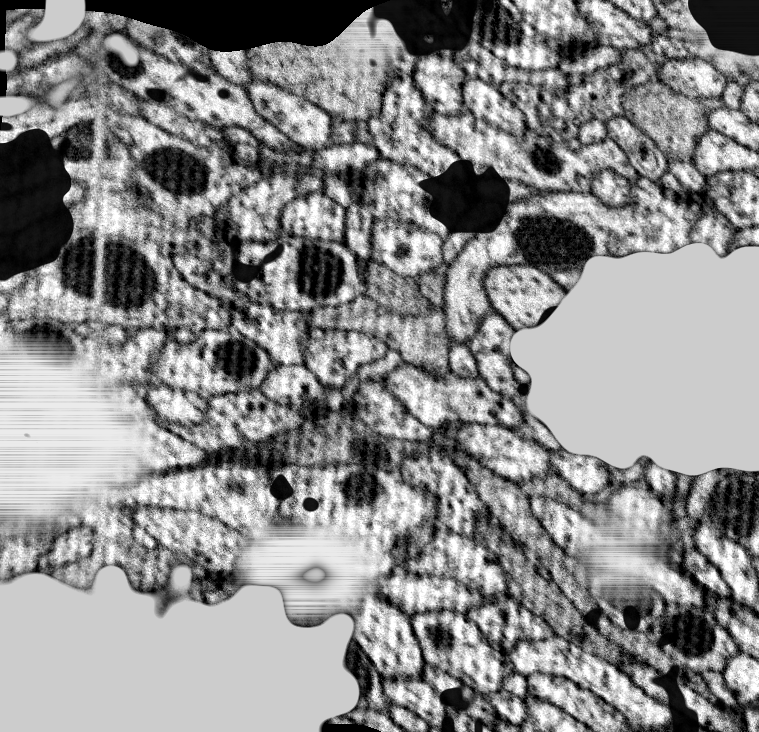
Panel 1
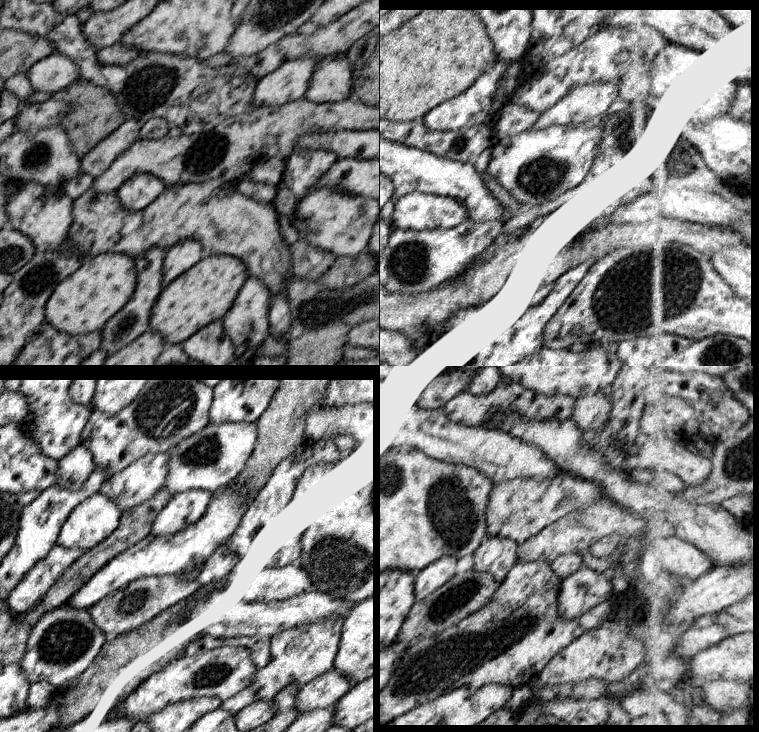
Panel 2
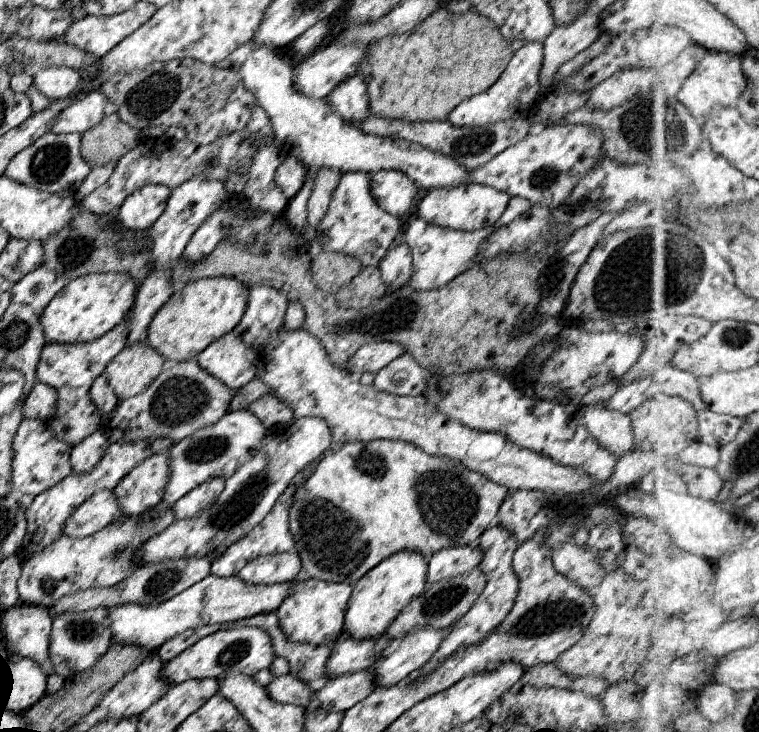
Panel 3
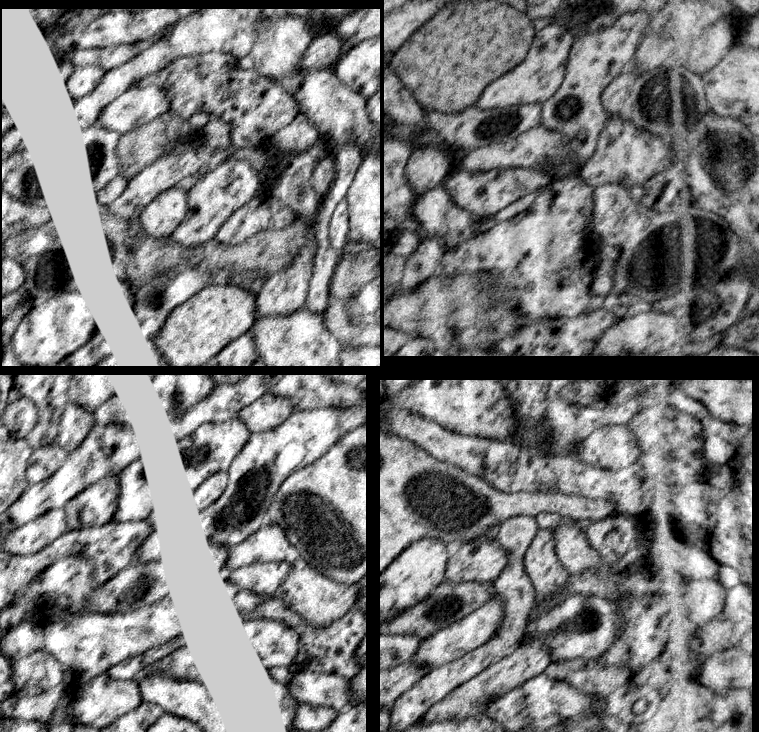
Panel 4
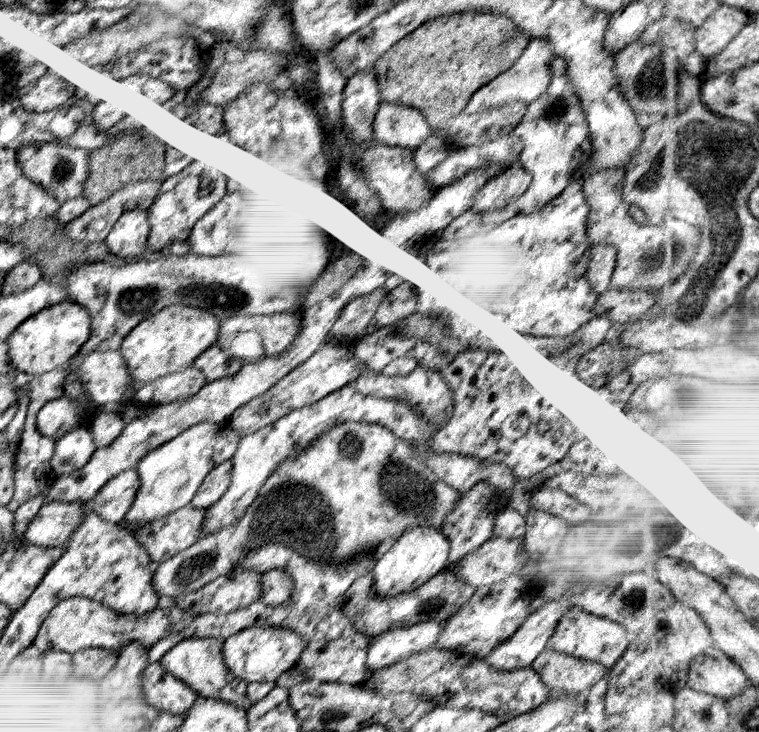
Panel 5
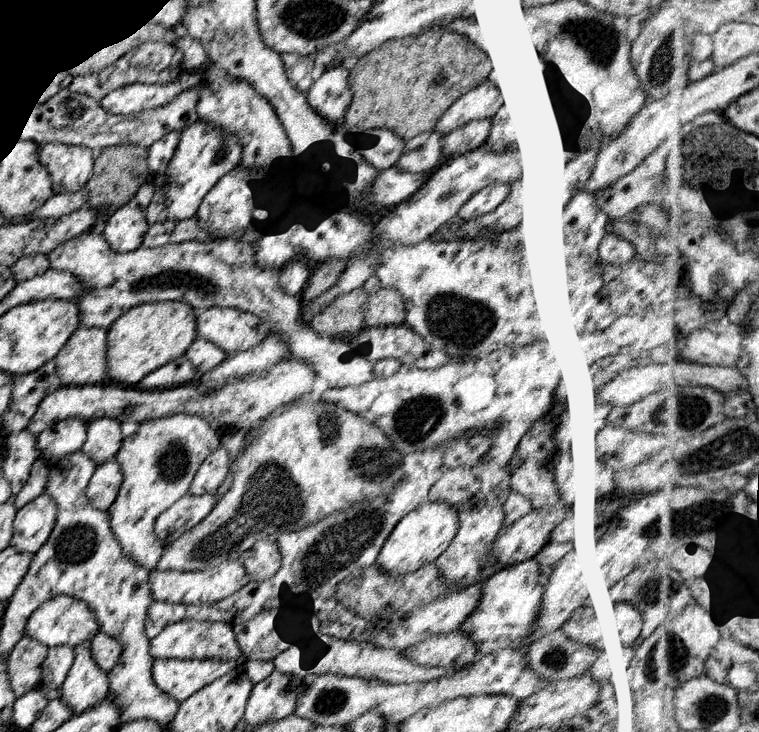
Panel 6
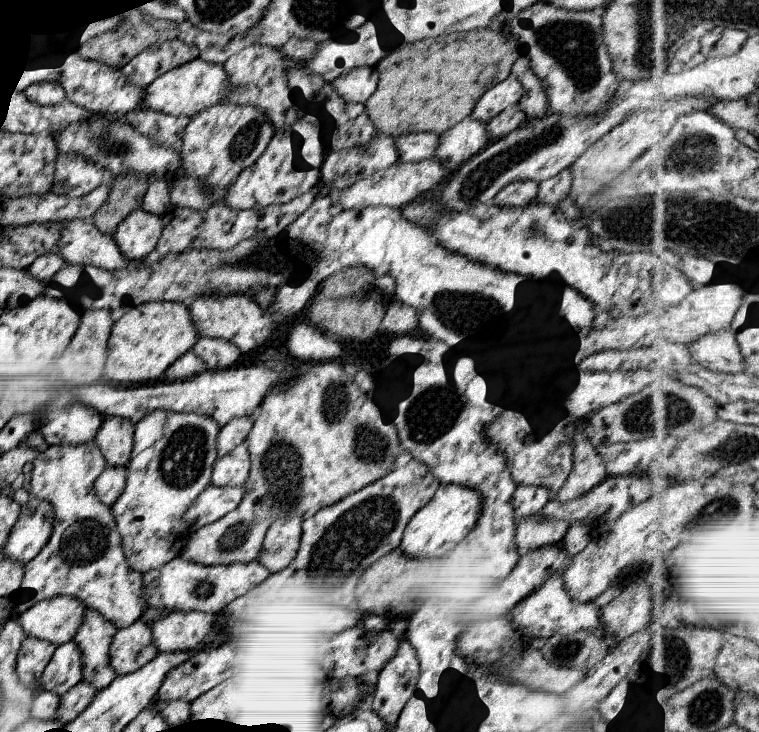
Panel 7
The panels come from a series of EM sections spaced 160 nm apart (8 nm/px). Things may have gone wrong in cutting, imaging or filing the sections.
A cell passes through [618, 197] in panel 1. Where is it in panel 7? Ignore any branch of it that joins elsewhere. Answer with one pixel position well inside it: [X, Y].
[136, 237]

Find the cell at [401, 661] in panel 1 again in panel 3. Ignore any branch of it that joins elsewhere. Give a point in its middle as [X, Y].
[378, 598]

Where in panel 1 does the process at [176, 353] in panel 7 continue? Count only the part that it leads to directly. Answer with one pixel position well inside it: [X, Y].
[536, 307]

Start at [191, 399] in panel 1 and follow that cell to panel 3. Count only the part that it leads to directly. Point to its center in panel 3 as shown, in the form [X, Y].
[610, 429]

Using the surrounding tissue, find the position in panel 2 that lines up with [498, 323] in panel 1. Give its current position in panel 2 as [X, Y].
[244, 306]

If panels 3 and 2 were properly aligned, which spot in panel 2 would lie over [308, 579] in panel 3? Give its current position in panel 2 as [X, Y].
[306, 598]

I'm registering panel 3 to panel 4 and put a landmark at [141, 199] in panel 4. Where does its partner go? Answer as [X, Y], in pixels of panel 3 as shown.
[117, 199]

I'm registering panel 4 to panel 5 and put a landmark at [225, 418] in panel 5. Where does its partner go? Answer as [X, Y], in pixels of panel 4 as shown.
[227, 415]

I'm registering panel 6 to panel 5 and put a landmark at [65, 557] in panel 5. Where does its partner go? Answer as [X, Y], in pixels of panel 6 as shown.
[62, 551]

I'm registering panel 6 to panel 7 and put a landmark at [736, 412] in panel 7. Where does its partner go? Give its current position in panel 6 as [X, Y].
[749, 410]

